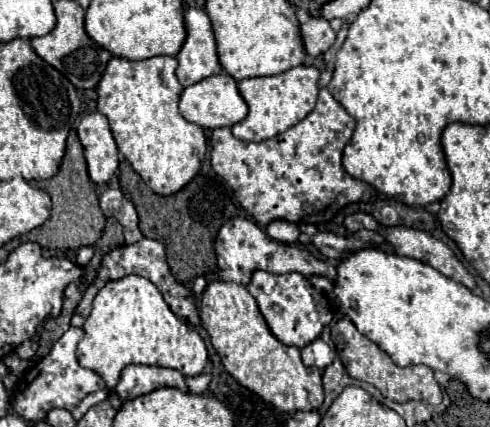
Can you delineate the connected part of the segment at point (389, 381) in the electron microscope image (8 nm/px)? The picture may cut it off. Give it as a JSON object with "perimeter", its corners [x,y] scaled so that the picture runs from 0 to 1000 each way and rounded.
{"perimeter":[[[698,745],[682,763],[682,806],[686,806],[690,834],[710,871],[710,881],[763,899],[788,932],[796,932],[804,941],[865,937],[886,951],[902,941],[902,913],[886,885],[886,871],[873,857],[829,857],[829,862],[808,857],[800,848],[800,838],[784,820],[776,820],[759,796],[743,792],[710,745]]]}

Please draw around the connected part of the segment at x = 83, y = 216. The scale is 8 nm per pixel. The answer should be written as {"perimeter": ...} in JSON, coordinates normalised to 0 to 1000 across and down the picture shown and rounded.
{"perimeter":[[[151,304],[139,319],[135,361],[131,361],[131,375],[127,375],[118,407],[98,417],[98,422],[69,426],[69,436],[102,454],[106,506],[90,529],[45,553],[41,567],[61,562],[61,567],[73,567],[73,571],[82,571],[90,581],[106,581],[106,585],[159,585],[167,576],[192,576],[204,562],[212,529],[216,529],[216,506],[200,482],[200,459],[196,459],[192,431],[180,412],[176,375],[171,375],[171,361],[167,361],[167,337],[163,337]]]}

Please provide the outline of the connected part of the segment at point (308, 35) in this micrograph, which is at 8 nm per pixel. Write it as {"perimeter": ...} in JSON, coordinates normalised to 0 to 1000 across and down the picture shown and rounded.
{"perimeter":[[[633,42],[612,66],[616,66],[620,112],[633,131],[661,126],[686,94],[686,75],[678,70],[678,61],[669,56],[665,42]]]}

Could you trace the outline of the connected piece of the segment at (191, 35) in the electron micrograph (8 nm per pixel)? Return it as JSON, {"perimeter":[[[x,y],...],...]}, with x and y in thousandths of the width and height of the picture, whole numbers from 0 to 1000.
{"perimeter":[[[380,19],[376,28],[384,84],[363,122],[359,178],[371,201],[392,201],[433,173],[449,173],[453,155],[441,122],[433,52],[416,23]]]}

